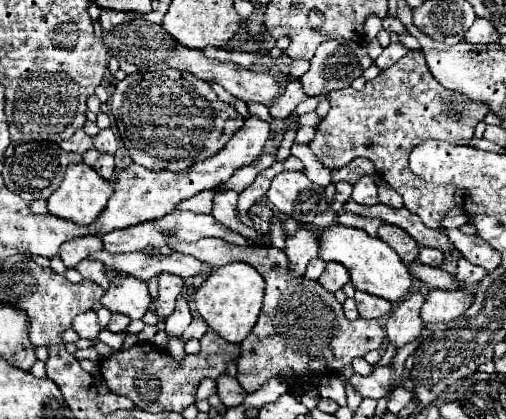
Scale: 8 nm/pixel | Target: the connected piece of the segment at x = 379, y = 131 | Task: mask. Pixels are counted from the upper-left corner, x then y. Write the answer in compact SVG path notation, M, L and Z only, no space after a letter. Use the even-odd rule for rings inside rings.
M408 51L408 55L402 57L396 65L380 71L380 75L374 81L368 81L362 91L354 91L352 87L338 89L328 95L328 101L330 101L330 111L318 125L316 137L310 143L310 149L320 159L320 163L324 167L338 169L338 167L348 165L356 157L370 159L376 165L378 175L384 173L382 179L386 183L390 183L404 197L406 209L416 213L426 227L440 229L440 219L456 205L454 203L456 189L454 189L454 185L434 185L434 183L422 181L418 175L414 175L410 171L408 155L420 141L426 141L426 139L446 139L450 143L466 145L474 135L474 127L480 121L484 121L484 117L490 113L488 105L482 101L472 101L458 92L442 87L426 69L426 59L422 57L420 51ZM472 103L476 105L476 109L466 109Z

